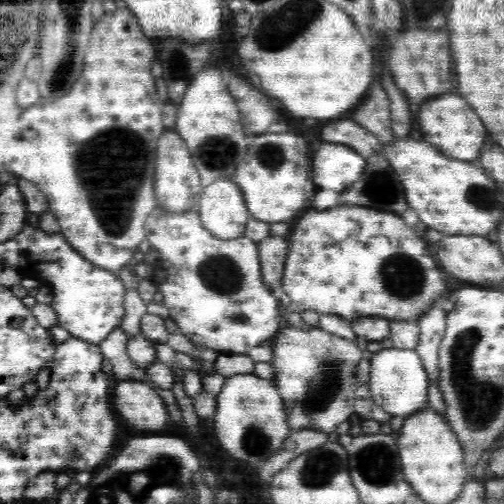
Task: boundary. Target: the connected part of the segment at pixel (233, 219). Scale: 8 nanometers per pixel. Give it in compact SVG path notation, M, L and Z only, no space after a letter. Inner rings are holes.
M219 178L213 184L204 187L197 197L196 206L204 228L221 239L230 240L244 234L245 224L251 217L248 212L242 190L231 178Z

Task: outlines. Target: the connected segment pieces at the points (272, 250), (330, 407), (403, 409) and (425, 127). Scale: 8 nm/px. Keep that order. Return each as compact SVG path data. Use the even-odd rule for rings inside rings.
M269 236L258 241L258 252L262 271L262 281L270 291L278 294L284 276L286 256L288 256L288 238Z
M282 325L277 331L278 336L273 340L273 345L271 348L266 347L264 350L269 351L272 358L269 360L270 366L274 368L274 383L273 385L278 389L279 395L282 397L284 408L286 411L286 420L288 422L289 430L294 432L296 430L317 430L318 432L323 432L329 436L335 436L335 430L338 428L339 424L346 422L351 418L351 415L355 413L354 403L357 401L357 366L360 360L362 360L362 350L358 348L356 340L348 340L340 336L336 336L331 332L326 332L326 330L318 327L310 327L310 330L303 330L300 327L294 327L294 325Z
M382 348L369 360L371 364L369 391L371 399L392 416L414 414L428 407L429 376L419 354L406 348Z
M444 94L422 104L418 112L418 126L422 132L421 140L435 146L442 154L463 161L476 160L486 138L484 124L460 94Z

